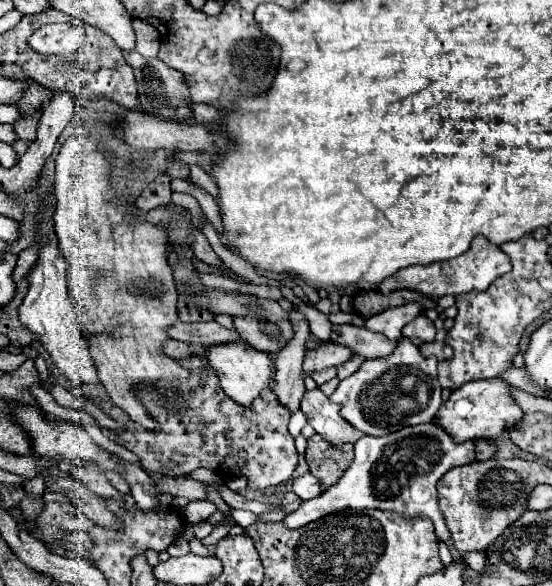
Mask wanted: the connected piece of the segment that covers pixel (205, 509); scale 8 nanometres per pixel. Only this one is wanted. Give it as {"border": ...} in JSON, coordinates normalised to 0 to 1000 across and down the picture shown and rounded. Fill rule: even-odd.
{"border":[[[377,853],[348,855],[328,870],[333,884],[348,894],[375,887],[391,872],[389,860]]]}

